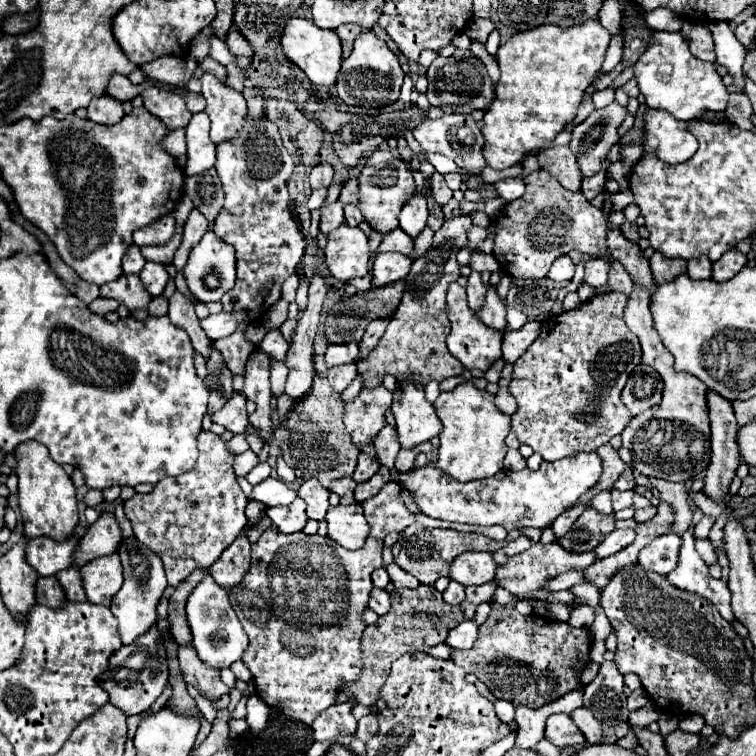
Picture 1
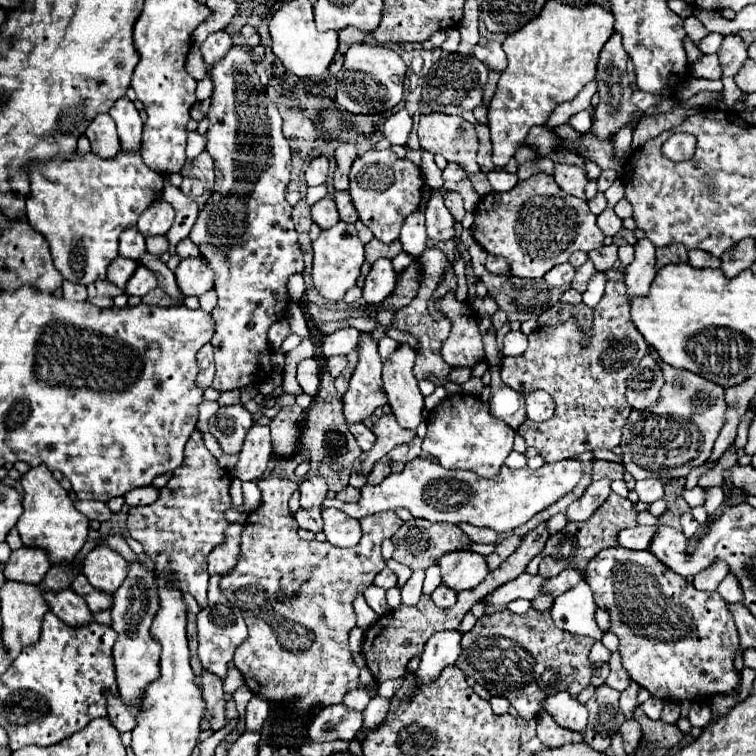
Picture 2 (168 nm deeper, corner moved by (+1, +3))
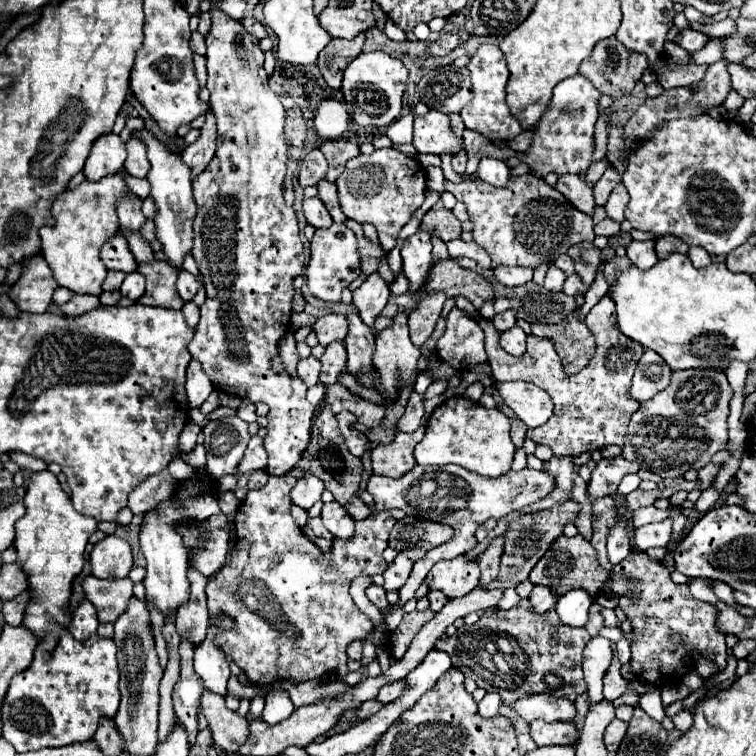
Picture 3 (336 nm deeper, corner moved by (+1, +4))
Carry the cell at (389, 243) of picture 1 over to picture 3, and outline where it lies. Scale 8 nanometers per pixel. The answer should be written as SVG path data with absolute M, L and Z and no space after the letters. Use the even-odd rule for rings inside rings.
M345 219L343 221L347 227L353 229L355 237L357 237L357 247L359 247L359 253L361 253L361 271L365 275L371 275L377 271L377 265L379 265L379 257L385 257L381 245L373 245L369 243L365 237L363 237L363 231L361 231L361 225L351 221L351 219Z

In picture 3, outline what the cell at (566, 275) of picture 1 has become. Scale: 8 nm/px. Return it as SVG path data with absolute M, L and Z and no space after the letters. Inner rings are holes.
M551 265L547 271L547 277L545 277L545 289L547 291L561 291L563 281L565 281L565 273L561 269L557 269L555 265Z

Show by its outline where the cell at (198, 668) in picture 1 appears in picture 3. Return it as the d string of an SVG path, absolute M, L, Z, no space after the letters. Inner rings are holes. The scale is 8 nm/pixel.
M207 689L201 697L201 711L209 721L215 745L227 753L237 753L249 737L249 721L229 711L225 707L225 699L215 693L207 693Z

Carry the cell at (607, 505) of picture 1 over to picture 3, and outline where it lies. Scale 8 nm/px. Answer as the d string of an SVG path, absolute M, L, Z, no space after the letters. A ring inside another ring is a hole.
M617 455L613 459L601 459L597 463L597 467L593 469L593 473L591 473L591 481L589 481L587 493L589 493L591 499L615 495L619 481L625 475L637 473L637 471L639 471L639 465L627 461L623 455Z

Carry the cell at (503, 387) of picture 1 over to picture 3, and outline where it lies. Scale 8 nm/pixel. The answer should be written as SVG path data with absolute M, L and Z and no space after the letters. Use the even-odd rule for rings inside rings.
M501 407L501 411L511 419L511 439L513 439L513 445L517 449L521 449L523 447L523 441L527 437L527 425L521 419L517 419L515 413L509 407Z

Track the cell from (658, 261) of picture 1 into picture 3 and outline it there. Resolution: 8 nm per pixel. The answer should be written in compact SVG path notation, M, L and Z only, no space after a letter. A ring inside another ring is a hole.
M675 235L657 237L655 245L657 245L657 257L659 259L663 259L663 257L667 257L671 253L687 253L689 251L689 245L683 239L675 237Z

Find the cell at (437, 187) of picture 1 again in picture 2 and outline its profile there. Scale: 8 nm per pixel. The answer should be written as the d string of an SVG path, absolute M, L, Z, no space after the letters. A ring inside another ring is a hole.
M439 190L431 192L431 198L425 208L427 216L427 234L431 240L449 240L455 238L455 228L453 228L453 216L443 204L443 196Z

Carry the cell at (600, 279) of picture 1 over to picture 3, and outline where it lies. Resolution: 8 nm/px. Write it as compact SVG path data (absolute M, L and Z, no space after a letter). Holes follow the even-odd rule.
M571 275L571 277L567 277L565 279L565 283L563 283L563 289L561 289L565 295L569 295L569 297L577 297L577 295L585 295L585 291L587 291L587 287L579 281L579 277L575 277L575 275Z

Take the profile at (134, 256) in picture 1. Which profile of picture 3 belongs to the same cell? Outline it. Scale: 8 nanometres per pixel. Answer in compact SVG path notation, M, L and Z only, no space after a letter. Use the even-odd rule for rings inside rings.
M131 193L117 201L117 215L119 215L121 229L135 229L135 231L141 229L141 225L145 221L145 215L141 211L141 203L143 201L139 197L133 197Z

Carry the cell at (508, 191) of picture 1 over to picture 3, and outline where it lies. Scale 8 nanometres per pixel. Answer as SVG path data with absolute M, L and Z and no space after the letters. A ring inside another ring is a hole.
M481 159L475 173L481 181L493 187L503 187L507 185L507 179L509 179L509 167L505 165L505 161L499 161L499 159Z

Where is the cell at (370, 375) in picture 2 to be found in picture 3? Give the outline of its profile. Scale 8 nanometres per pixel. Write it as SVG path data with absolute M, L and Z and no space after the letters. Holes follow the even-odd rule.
M351 311L347 315L349 321L349 331L345 337L345 347L347 347L347 371L355 375L357 369L371 369L373 361L373 347L375 347L375 337L373 331L361 321L359 313Z

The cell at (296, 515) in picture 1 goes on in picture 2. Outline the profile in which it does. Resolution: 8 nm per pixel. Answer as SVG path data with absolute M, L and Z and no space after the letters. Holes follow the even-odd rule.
M299 508L297 512L291 514L291 518L297 522L299 528L305 528L305 530L311 530L311 532L321 532L323 530L321 508L315 508L315 510L303 510L303 508Z

